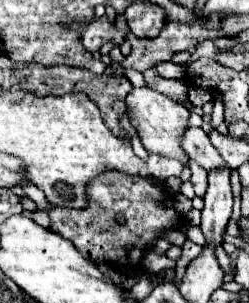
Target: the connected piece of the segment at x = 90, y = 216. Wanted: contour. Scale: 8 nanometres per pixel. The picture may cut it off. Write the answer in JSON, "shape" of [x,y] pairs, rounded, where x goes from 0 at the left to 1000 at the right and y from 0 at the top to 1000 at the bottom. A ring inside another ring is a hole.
{"shape":[[[414,568],[390,594],[365,594],[349,614],[357,680],[333,693],[293,686],[213,686],[189,693],[205,719],[205,759],[285,792],[301,818],[357,858],[422,851],[494,878],[502,865],[542,878],[566,865],[574,838],[598,825],[647,766],[727,746],[727,713],[695,686],[695,653],[663,647],[663,627],[606,607],[606,587],[518,587],[486,568]],[[494,706],[502,739],[470,739],[462,713]]]}

